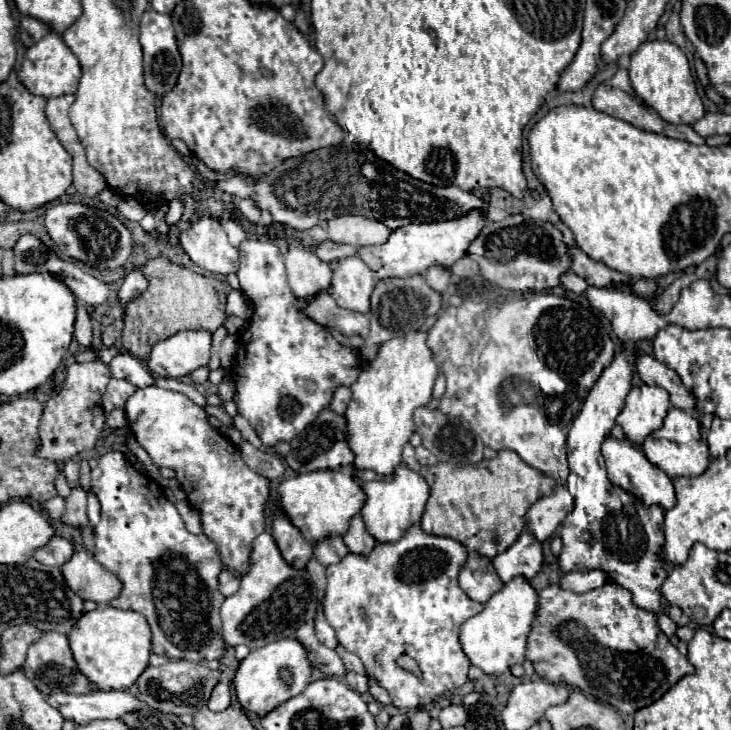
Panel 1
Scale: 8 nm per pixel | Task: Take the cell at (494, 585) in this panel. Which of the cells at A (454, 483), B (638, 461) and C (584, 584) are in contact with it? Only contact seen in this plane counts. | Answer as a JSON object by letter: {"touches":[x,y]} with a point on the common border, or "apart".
{"A":{"touches":[479,554]},"B":"apart","C":"apart"}

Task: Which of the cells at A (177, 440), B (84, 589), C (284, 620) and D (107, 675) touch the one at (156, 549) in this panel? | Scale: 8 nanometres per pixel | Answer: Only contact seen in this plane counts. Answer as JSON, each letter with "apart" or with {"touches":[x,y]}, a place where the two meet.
{"A":{"touches":[217,548]},"B":{"touches":[112,573]},"C":{"touches":[221,622]},"D":{"touches":[142,615]}}

